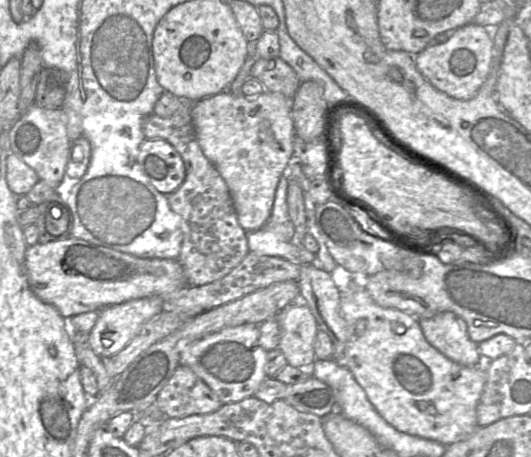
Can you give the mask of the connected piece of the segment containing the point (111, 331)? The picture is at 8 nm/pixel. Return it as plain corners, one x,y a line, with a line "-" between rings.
152,296
129,300
97,311
99,317
87,336
87,343
101,359
109,358
121,351
146,321
164,309
166,302
159,296

